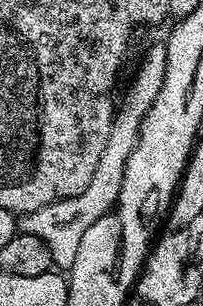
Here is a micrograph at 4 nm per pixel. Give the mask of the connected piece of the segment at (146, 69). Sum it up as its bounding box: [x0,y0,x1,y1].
[19,43,167,269]

